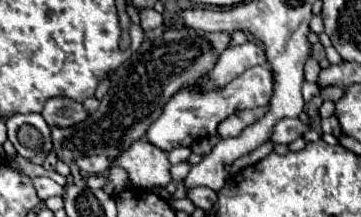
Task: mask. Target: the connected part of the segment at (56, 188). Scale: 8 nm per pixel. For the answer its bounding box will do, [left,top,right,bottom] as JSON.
[33,177,65,201]

